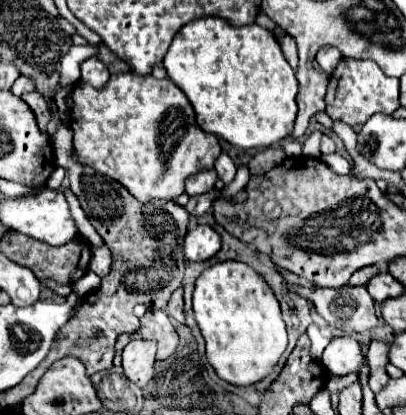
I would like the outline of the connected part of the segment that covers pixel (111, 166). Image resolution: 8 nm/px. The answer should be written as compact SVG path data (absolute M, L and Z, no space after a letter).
M125 72L125 74L113 74L107 82L107 86L103 88L93 88L89 86L87 82L77 82L73 86L73 108L71 108L71 116L69 116L69 124L71 124L71 130L73 130L73 148L77 150L77 156L79 156L79 162L85 164L85 166L91 166L93 170L121 182L139 202L149 202L153 198L159 198L159 200L175 200L181 192L183 192L183 184L185 180L191 176L191 174L197 174L201 170L211 170L215 160L219 158L221 154L221 146L219 146L219 138L215 134L207 134L203 132L197 122L195 122L195 110L191 106L191 102L187 100L187 96L169 80L169 78L163 78L163 80L157 80L153 78L151 74L149 76L139 76L139 74L133 74L133 72Z

